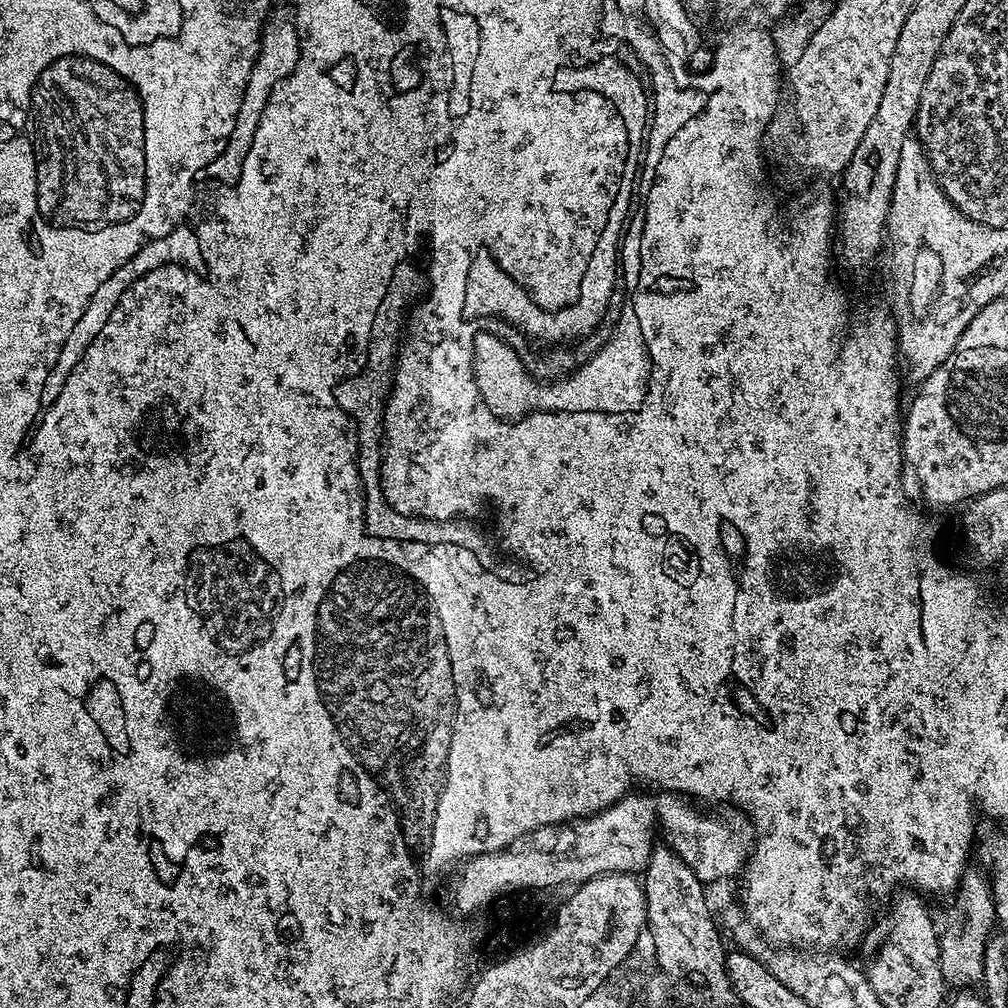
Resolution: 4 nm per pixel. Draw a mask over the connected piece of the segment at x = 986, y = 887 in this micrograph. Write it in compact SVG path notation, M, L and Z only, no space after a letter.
M972 870L967 871L957 889L956 898L962 912L960 926L944 931L940 937L940 965L947 985L958 988L968 982L979 983L984 975L985 946L997 925L996 904L992 896L991 883Z

